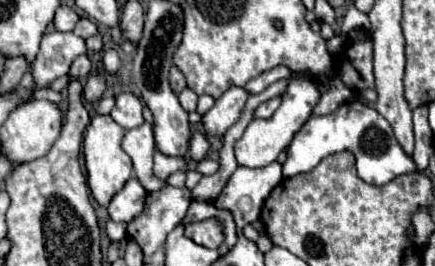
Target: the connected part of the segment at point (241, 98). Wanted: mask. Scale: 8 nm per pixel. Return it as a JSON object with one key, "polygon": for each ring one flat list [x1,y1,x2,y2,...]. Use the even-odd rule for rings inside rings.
{"polygon":[[230,87,218,101,216,105,204,113,202,123,208,135,224,135,238,119,240,113,244,111,244,105,248,101,248,91,244,87]]}

